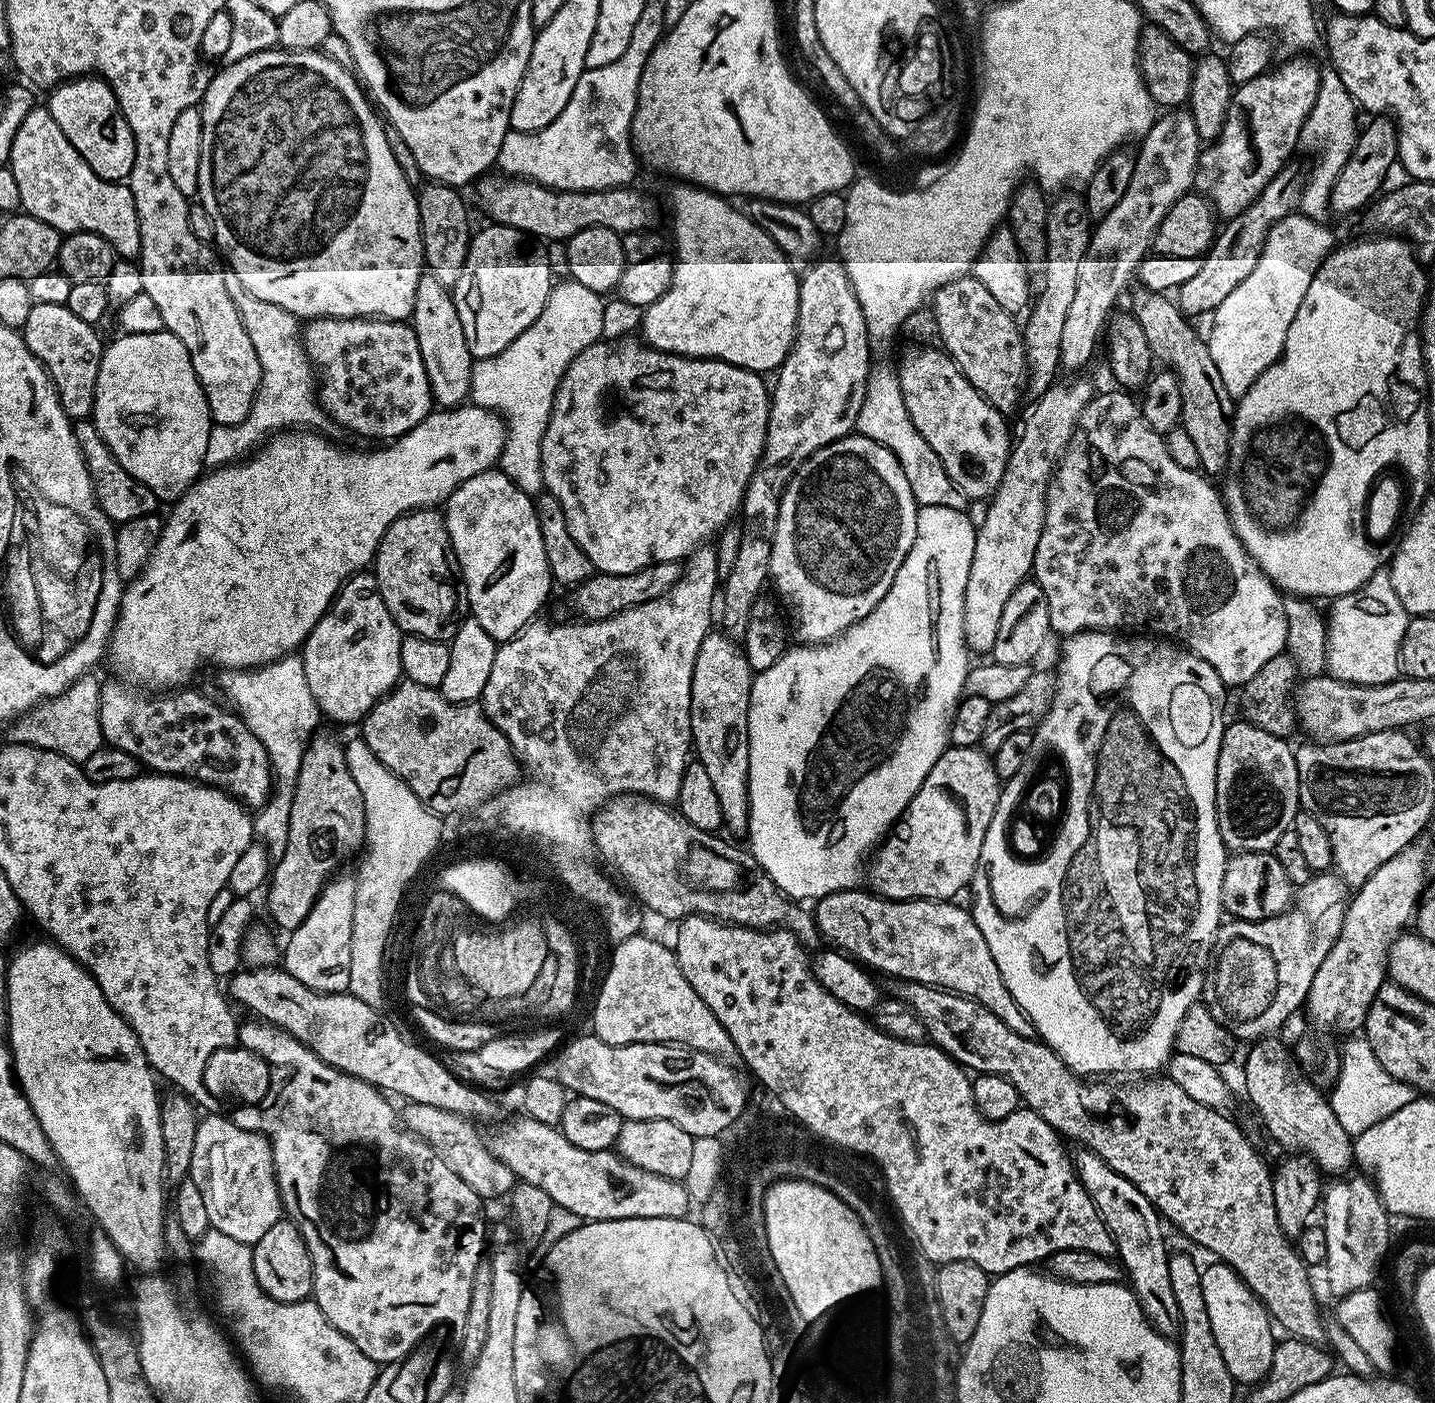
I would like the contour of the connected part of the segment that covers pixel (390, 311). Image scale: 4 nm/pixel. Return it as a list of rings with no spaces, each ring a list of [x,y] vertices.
[[[279,46],[267,48],[258,54],[250,54],[250,58],[224,64],[221,72],[209,79],[204,98],[198,105],[202,114],[202,162],[198,165],[196,191],[198,203],[204,207],[212,223],[215,247],[222,256],[224,251],[223,259],[227,267],[238,274],[238,282],[242,282],[242,286],[246,286],[254,298],[262,298],[262,302],[274,302],[274,306],[290,310],[290,314],[297,318],[371,316],[378,320],[407,321],[414,310],[414,290],[418,290],[420,277],[426,272],[418,214],[420,201],[414,188],[412,192],[408,185],[408,176],[388,141],[389,133],[381,117],[374,111],[359,79],[347,67],[344,69],[338,61],[322,53],[320,50]]]

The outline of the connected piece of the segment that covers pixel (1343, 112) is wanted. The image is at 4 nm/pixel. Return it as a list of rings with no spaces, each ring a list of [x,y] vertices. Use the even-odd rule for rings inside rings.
[[[1335,70],[1325,71],[1320,78],[1318,98],[1300,131],[1300,144],[1308,147],[1312,152],[1320,152],[1312,173],[1310,171],[1307,173],[1304,192],[1300,196],[1298,205],[1303,215],[1311,216],[1314,220],[1323,221],[1324,215],[1329,215],[1328,196],[1332,193],[1336,176],[1342,170],[1342,166],[1346,166],[1356,145],[1358,135],[1356,112],[1358,113],[1358,105],[1346,90],[1346,86],[1342,84],[1339,74]]]

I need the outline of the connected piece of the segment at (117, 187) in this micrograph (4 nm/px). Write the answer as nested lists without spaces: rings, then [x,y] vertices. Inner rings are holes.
[[[34,106],[22,118],[22,126],[14,134],[8,164],[22,194],[21,209],[27,215],[54,226],[62,234],[97,232],[110,242],[117,257],[139,257],[140,227],[134,194],[127,183],[98,178],[86,166],[82,154],[70,146],[70,138],[62,134],[62,126],[54,122],[47,107]]]

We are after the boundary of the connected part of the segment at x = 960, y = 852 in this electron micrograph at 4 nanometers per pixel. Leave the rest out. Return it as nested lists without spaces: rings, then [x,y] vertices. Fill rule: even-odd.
[[[948,747],[938,762],[930,766],[930,774],[926,774],[918,794],[914,794],[904,813],[887,833],[886,839],[875,849],[871,857],[872,865],[870,860],[866,868],[866,880],[872,883],[871,891],[886,900],[951,901],[956,898],[976,878],[982,842],[986,838],[990,818],[994,818],[1001,787],[1002,781],[998,778],[996,767],[992,765],[992,756],[983,747]]]

